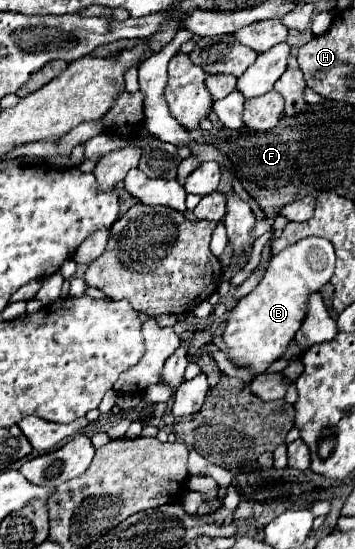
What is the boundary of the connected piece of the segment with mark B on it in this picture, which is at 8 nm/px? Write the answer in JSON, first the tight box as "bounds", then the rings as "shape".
{"bounds":[223,238,335,376],"shape":[[[307,238],[275,254],[267,266],[263,280],[257,288],[241,298],[233,308],[227,328],[223,332],[223,342],[229,348],[229,358],[237,366],[249,366],[255,376],[263,374],[267,366],[281,358],[291,338],[301,326],[305,316],[305,302],[311,292],[317,292],[323,284],[331,280],[335,266],[333,244],[325,238]]]}

